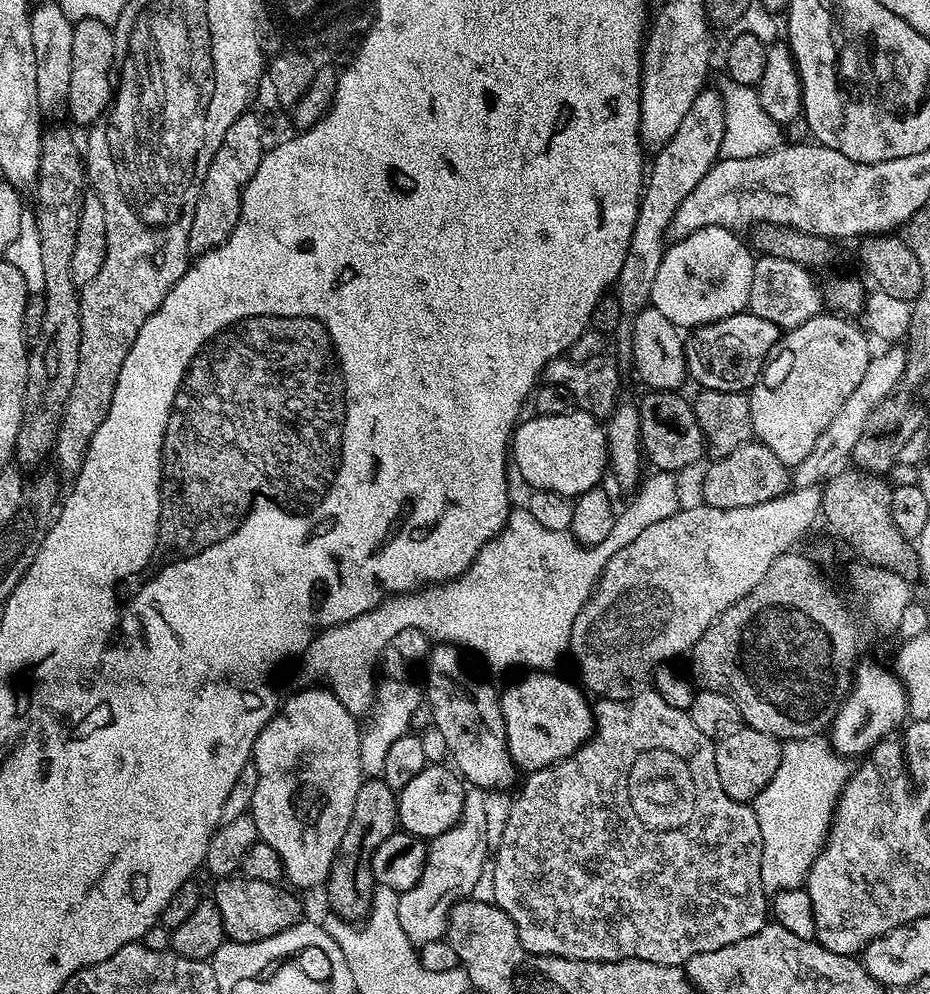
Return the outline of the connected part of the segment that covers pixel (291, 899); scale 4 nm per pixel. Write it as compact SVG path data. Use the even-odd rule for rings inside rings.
M236 874L224 878L214 893L218 914L222 916L225 937L234 944L249 944L270 938L287 928L301 923L300 900L295 891L280 888L279 883L258 882ZM288 891L288 892L287 892ZM296 895L296 896L295 896Z

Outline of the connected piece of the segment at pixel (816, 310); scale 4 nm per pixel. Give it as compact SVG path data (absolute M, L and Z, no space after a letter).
M761 255L754 266L747 311L753 312L758 318L766 318L766 322L774 322L782 330L797 328L802 326L802 322L810 322L810 318L821 315L822 312L822 292L820 288L816 289L812 276L813 273L798 262L786 262L786 258Z

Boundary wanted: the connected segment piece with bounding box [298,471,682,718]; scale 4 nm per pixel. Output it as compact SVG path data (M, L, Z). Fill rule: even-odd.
M655 471L651 473L652 476L647 476L643 479L643 482L639 485L636 494L638 496L633 500L632 504L617 513L614 526L610 531L608 537L604 539L600 544L592 547L584 547L583 544L577 543L575 537L569 534L567 531L559 532L558 530L548 530L542 526L534 517L527 512L527 510L516 510L509 511L508 521L504 524L504 529L495 538L488 541L484 545L484 549L478 554L478 558L474 558L474 562L465 570L461 576L457 576L455 580L447 581L443 586L432 586L427 590L413 590L403 594L397 594L385 598L377 608L370 610L366 614L360 614L358 618L353 620L347 620L341 624L335 624L333 628L326 628L322 632L317 632L316 637L310 642L310 646L307 650L299 657L298 663L300 663L300 676L312 686L323 686L328 691L333 692L338 698L338 702L342 702L342 706L346 706L346 710L350 710L350 714L357 718L366 717L373 711L374 701L376 699L377 690L377 677L372 677L376 670L378 672L378 661L381 659L381 653L386 650L387 643L390 642L396 634L401 633L402 630L407 628L412 629L413 633L420 634L420 632L436 632L437 641L443 642L448 646L459 646L461 649L467 650L469 648L472 652L477 652L490 667L496 672L508 672L511 668L524 668L520 670L531 670L533 672L547 672L555 669L556 663L560 659L565 659L566 653L568 652L568 643L570 642L570 630L574 630L574 618L578 618L578 614L582 610L582 606L586 606L586 602L591 598L593 590L596 588L596 584L600 581L600 575L606 570L606 563L620 550L624 550L626 546L634 542L635 539L642 534L643 530L647 527L654 526L657 522L662 522L663 519L670 517L672 514L678 512L682 506L680 496L678 494L678 484L676 482L677 477L673 473Z

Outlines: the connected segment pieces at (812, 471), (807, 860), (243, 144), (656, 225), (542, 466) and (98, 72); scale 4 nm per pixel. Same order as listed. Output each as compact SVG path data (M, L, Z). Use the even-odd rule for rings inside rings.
M900 346L885 348L888 349L881 356L873 355L869 359L866 374L862 374L862 382L858 382L858 390L854 390L854 394L850 394L846 402L842 402L842 410L834 414L834 422L830 422L830 426L826 426L823 434L816 439L816 448L810 450L810 454L806 454L801 464L795 465L790 476L791 483L795 487L817 487L821 482L828 480L843 469L849 463L854 450L854 442L858 442L858 438L862 435L862 426L866 418L870 418L874 406L878 406L887 396L892 395L901 387L904 371L908 365L908 353Z
M823 739L789 740L781 747L780 765L764 789L754 801L758 826L762 834L762 886L765 893L775 894L801 887L807 881L816 855L828 839L828 830L832 826L832 815L836 813L836 804L850 775L849 761L833 750Z
M252 110L244 112L234 122L234 126L226 130L226 138L222 138L222 146L218 146L218 154L214 154L210 170L206 170L202 190L194 206L194 222L190 222L188 250L193 257L202 256L211 248L224 244L234 226L238 226L244 187L250 178L254 178L266 151L266 143L260 137L264 128L254 113Z
M705 88L696 96L694 104L690 106L690 113L682 118L682 123L674 137L655 153L655 160L650 164L645 189L641 195L639 216L635 222L634 234L631 235L630 246L627 248L626 259L619 271L619 278L614 285L614 295L619 302L619 308L626 318L634 318L637 313L646 308L652 299L653 286L659 283L660 269L666 259L666 237L671 229L674 214L682 204L687 194L698 186L698 182L719 159L721 142L725 126L725 106L721 93L711 88Z
M573 410L553 416L533 415L533 420L521 419L510 441L510 456L514 468L529 484L529 489L553 491L567 498L577 498L597 487L609 467L605 425L589 412Z
M82 19L73 23L72 61L70 63L70 84L65 100L65 111L78 124L90 124L100 119L109 109L114 98L113 29L97 19Z

